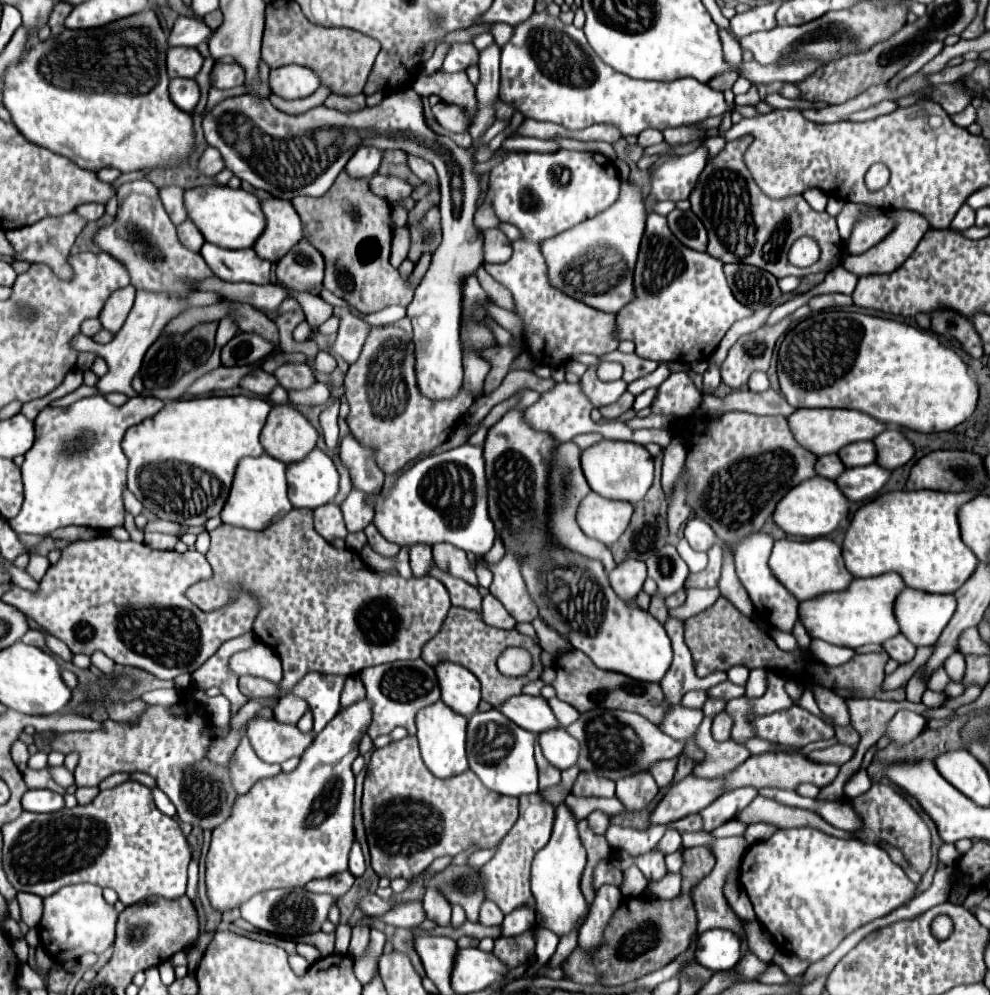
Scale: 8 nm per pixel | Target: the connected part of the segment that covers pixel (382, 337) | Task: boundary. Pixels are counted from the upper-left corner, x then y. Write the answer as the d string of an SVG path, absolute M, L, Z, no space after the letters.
M403 318L389 326L371 328L359 358L345 374L345 398L349 402L349 428L363 444L377 448L377 466L383 474L393 474L419 454L427 454L443 444L457 428L459 420L473 404L463 388L457 398L431 402L417 390L415 358L411 356L411 320Z

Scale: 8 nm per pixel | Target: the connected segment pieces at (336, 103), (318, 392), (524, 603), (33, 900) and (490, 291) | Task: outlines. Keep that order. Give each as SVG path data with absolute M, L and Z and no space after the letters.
M331 94L325 100L327 108L335 108L339 112L357 112L359 108L365 108L365 96L357 94L357 96L335 96Z
M317 382L317 386L309 390L295 390L289 392L289 398L293 404L303 404L303 406L323 406L329 400L329 390L325 382Z
M505 552L499 564L487 564L493 572L493 584L489 592L507 608L517 622L531 622L537 616L537 606L529 598L523 576L519 572L519 560L515 552Z
M19 892L17 902L21 906L21 918L29 928L35 928L41 920L41 898L37 894Z
M483 266L477 268L475 276L479 278L479 284L481 284L483 290L487 292L487 296L489 296L497 306L503 306L505 310L513 310L513 296L511 296L511 292L509 292L505 286L501 286L497 280L493 280L493 278L485 272Z

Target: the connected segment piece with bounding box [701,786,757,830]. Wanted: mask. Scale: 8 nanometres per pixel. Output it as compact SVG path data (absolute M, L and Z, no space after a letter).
M743 786L733 792L721 794L713 804L701 810L703 830L715 830L717 826L733 820L755 796L757 796L757 788L753 786Z

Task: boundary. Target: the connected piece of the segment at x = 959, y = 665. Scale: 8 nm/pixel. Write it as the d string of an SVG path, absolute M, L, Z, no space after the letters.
M955 652L953 656L949 656L949 660L945 660L945 670L951 676L951 680L955 682L961 682L965 668L965 658L961 652Z

